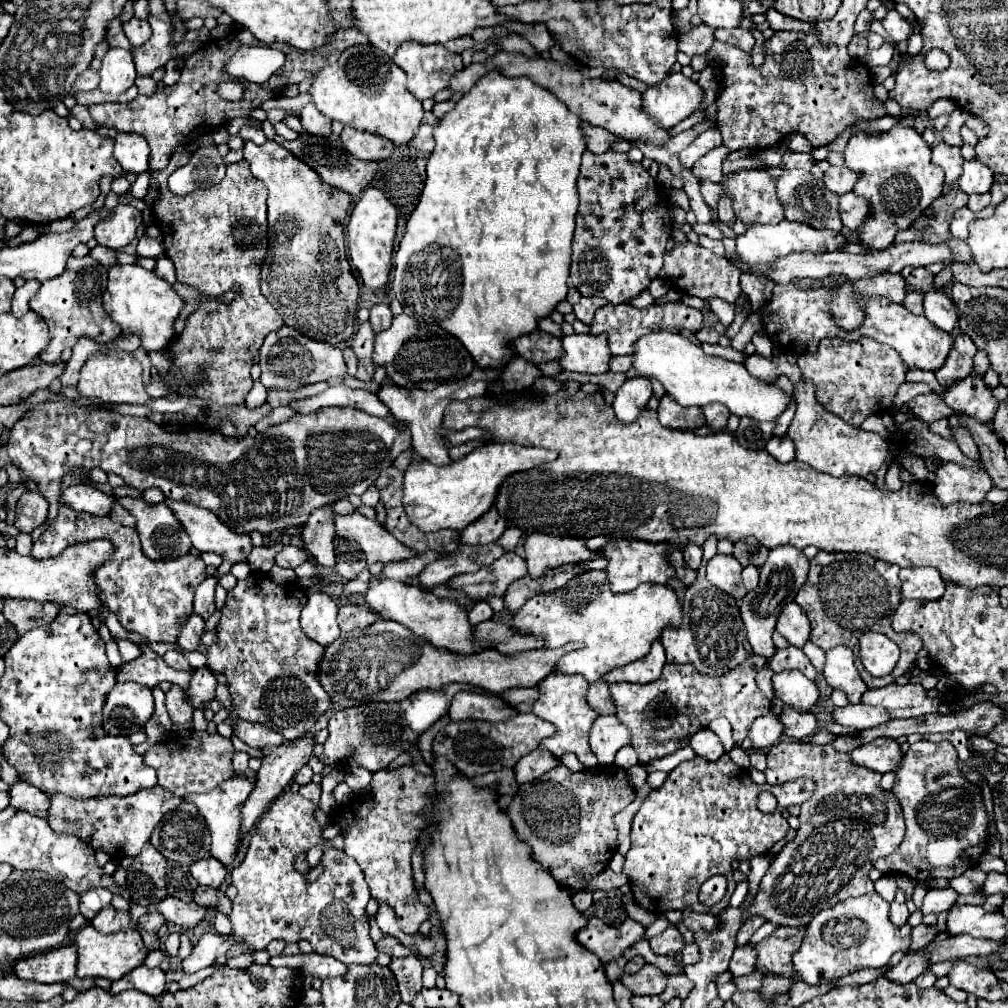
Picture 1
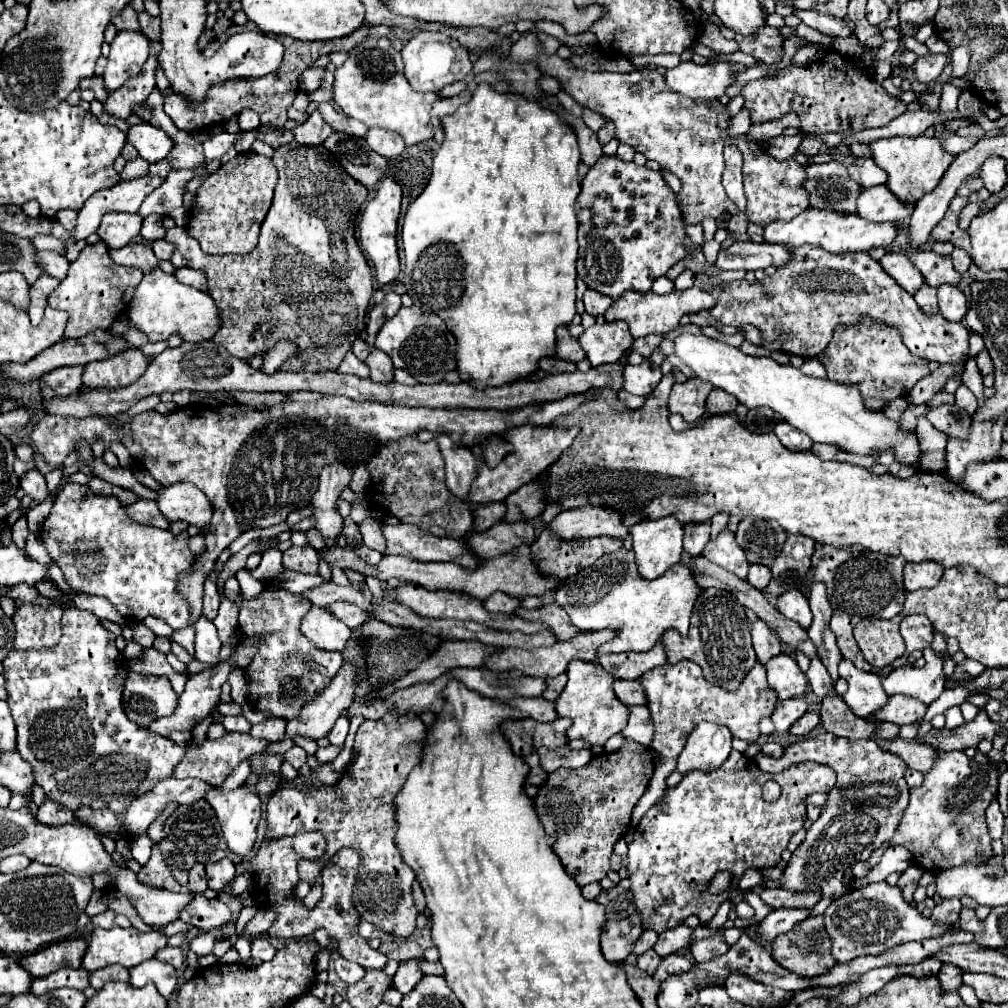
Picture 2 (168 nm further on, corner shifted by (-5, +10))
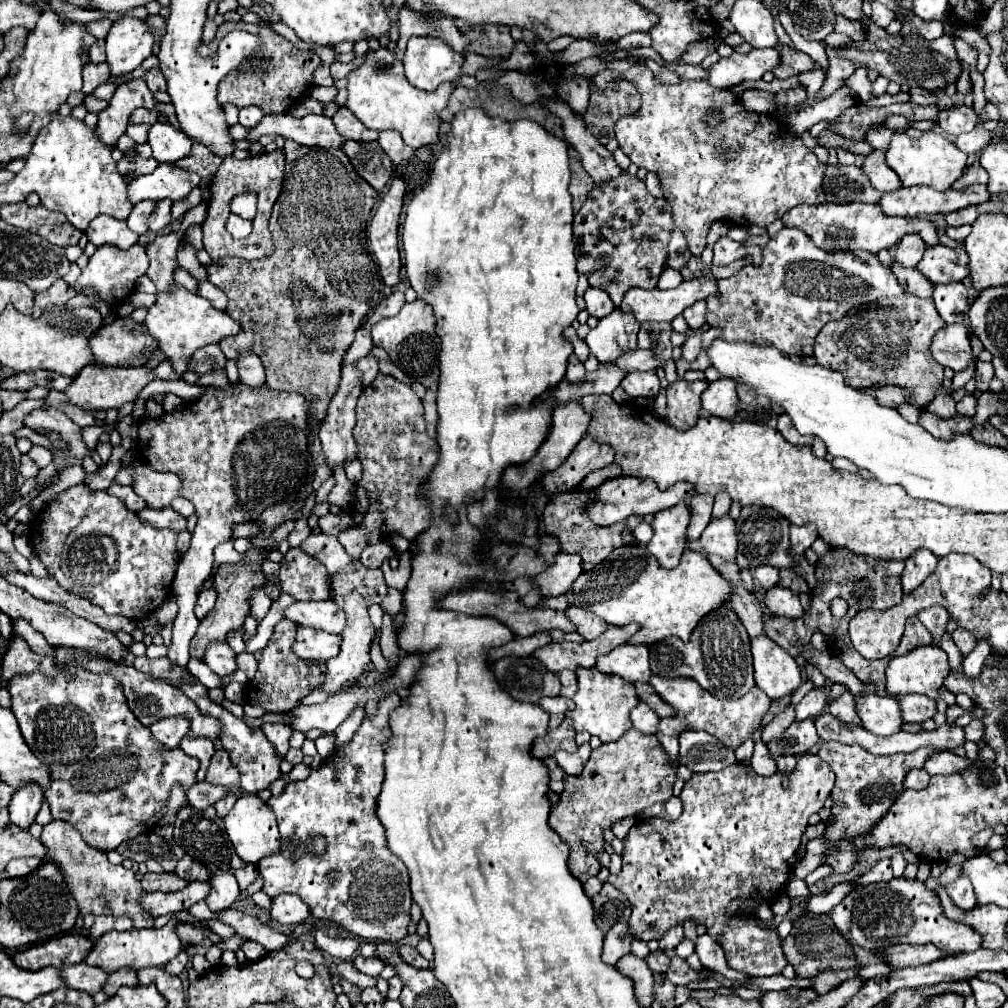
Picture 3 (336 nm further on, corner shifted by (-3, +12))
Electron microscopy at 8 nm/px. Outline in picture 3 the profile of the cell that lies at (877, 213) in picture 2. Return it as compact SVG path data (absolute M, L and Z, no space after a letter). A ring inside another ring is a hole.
M976 184L972 190L944 190L938 192L928 186L898 188L898 192L884 192L878 206L886 216L926 216L926 214L948 214L966 206L982 204L990 198L984 184Z

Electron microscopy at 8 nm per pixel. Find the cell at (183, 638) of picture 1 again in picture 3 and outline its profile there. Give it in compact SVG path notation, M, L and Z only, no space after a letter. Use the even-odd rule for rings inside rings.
M226 642L224 644L210 644L210 648L206 648L206 652L204 652L204 662L218 676L226 676L236 670L236 654Z

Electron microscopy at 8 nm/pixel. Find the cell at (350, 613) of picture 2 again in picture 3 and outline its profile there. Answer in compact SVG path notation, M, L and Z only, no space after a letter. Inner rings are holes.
M320 600L320 602L294 602L286 612L286 618L290 618L296 624L326 630L326 632L342 632L346 628L346 614L334 600Z

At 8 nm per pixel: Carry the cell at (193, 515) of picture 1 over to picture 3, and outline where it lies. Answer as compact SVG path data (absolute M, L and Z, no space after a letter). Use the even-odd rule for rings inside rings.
M133 454L130 465L134 474L134 492L142 496L148 506L170 506L172 500L180 496L182 480L170 472L154 472L145 461L138 460L139 457L139 454Z

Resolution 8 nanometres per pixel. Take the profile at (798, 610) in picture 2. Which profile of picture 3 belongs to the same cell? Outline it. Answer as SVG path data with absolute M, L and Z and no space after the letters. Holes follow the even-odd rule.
M774 586L766 592L764 602L768 606L768 610L774 616L786 616L786 618L800 618L804 614L802 604L798 600L796 592L790 592L790 588L782 588L782 586Z

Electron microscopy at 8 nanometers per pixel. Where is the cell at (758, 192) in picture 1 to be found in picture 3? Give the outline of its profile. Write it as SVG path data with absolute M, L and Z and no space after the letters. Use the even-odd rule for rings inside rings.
M634 64L626 74L618 70L604 68L592 78L592 88L602 92L608 88L608 84L618 82L620 78L634 80L640 88L642 106L638 112L622 116L616 122L616 140L624 154L638 164L640 168L646 168L660 176L664 198L672 206L674 222L676 226L686 234L688 248L694 256L700 256L706 248L706 234L716 220L726 220L736 226L770 226L772 222L780 220L782 214L786 214L790 208L798 204L822 204L824 192L822 192L822 178L826 166L814 156L812 150L808 150L802 140L786 126L774 120L774 116L762 116L746 112L740 104L740 100L728 90L714 88L702 80L682 80L678 84L662 84L658 82L646 66ZM708 108L720 108L722 110L722 124L718 128L706 128L704 114Z

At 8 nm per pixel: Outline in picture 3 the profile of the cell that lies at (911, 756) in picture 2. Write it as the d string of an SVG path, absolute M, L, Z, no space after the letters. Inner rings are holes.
M938 752L934 756L930 756L930 760L926 760L924 770L934 776L934 774L952 774L952 772L962 772L970 766L968 758L956 756L952 752Z

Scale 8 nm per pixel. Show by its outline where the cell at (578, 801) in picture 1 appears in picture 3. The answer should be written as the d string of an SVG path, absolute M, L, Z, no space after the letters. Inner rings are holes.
M630 728L620 740L592 750L580 776L564 776L564 792L550 810L550 826L572 848L572 858L568 860L570 872L580 882L596 876L602 868L598 854L604 850L604 832L610 830L614 822L636 816L640 810L668 800L674 780L676 768L666 760L666 752L652 734L640 734Z

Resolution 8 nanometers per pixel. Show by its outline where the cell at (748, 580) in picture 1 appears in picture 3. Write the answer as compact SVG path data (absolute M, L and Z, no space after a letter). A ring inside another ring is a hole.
M758 566L758 568L754 570L754 578L756 578L756 582L758 582L764 590L776 586L778 580L780 580L780 578L778 578L778 568L774 568L774 566Z

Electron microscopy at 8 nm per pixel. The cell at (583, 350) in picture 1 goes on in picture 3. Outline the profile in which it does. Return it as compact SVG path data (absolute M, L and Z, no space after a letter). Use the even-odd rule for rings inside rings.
M616 308L588 332L584 342L598 358L598 362L614 362L620 354L636 348L638 328L640 326L630 312L622 312Z

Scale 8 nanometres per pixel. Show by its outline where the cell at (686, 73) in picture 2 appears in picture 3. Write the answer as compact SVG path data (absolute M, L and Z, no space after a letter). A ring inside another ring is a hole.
M774 48L752 50L750 54L734 52L708 68L708 84L714 88L732 88L746 80L760 80L762 74L772 70L778 62L780 54Z

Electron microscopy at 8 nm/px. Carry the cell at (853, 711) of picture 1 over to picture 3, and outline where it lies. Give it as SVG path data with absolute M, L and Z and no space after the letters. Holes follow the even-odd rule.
M898 696L898 704L902 710L902 720L904 722L924 722L936 714L936 700L928 696Z

